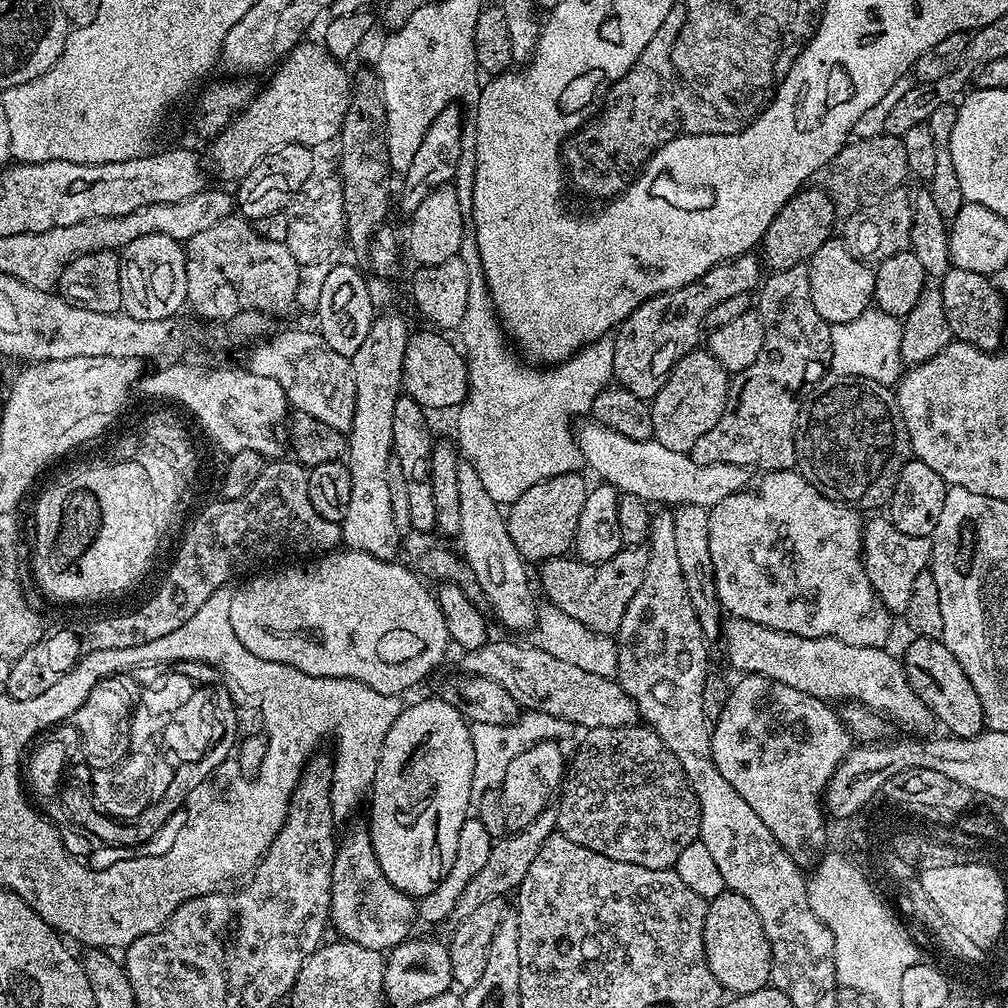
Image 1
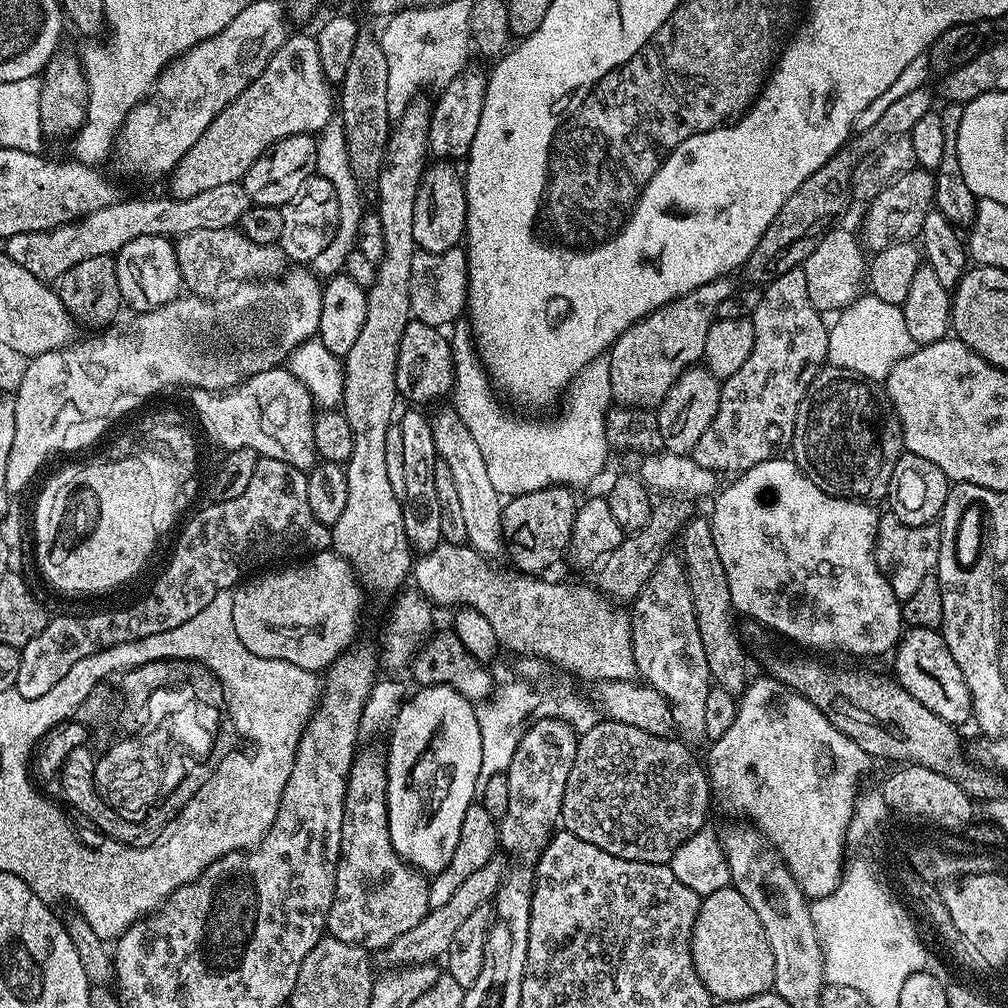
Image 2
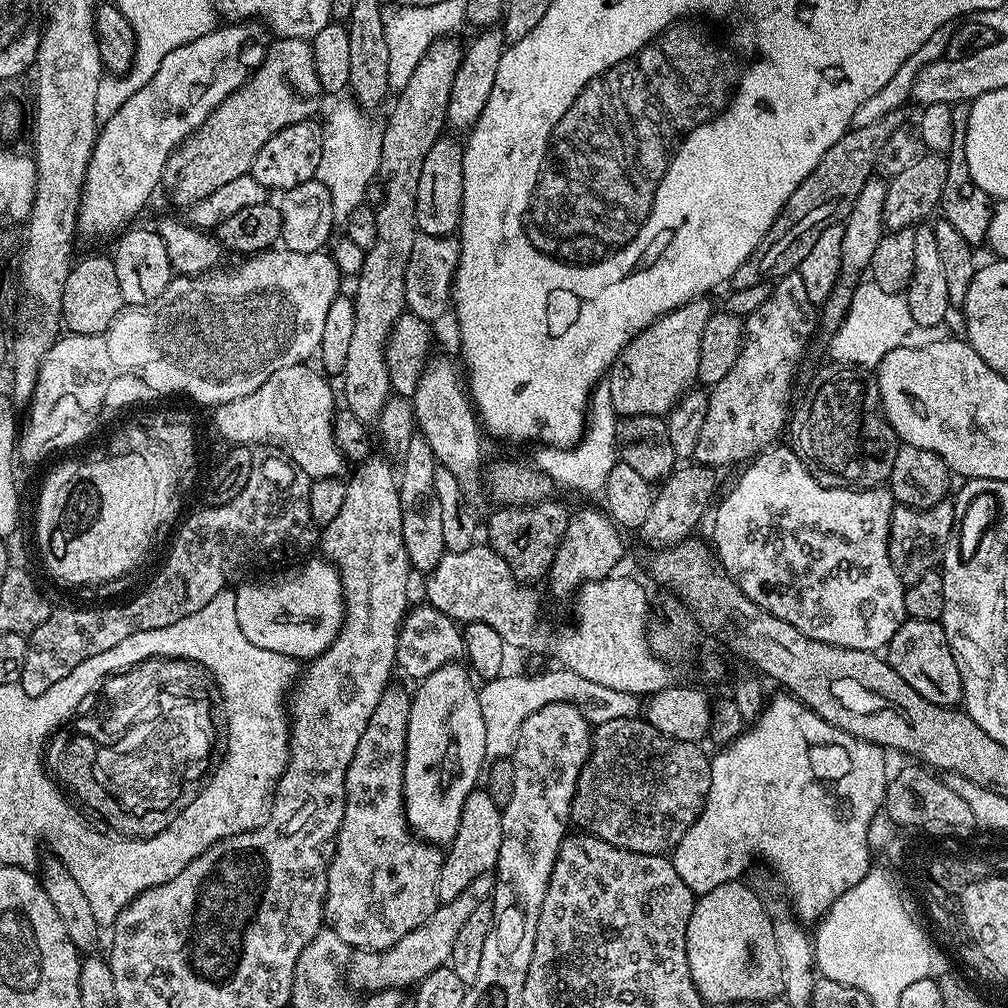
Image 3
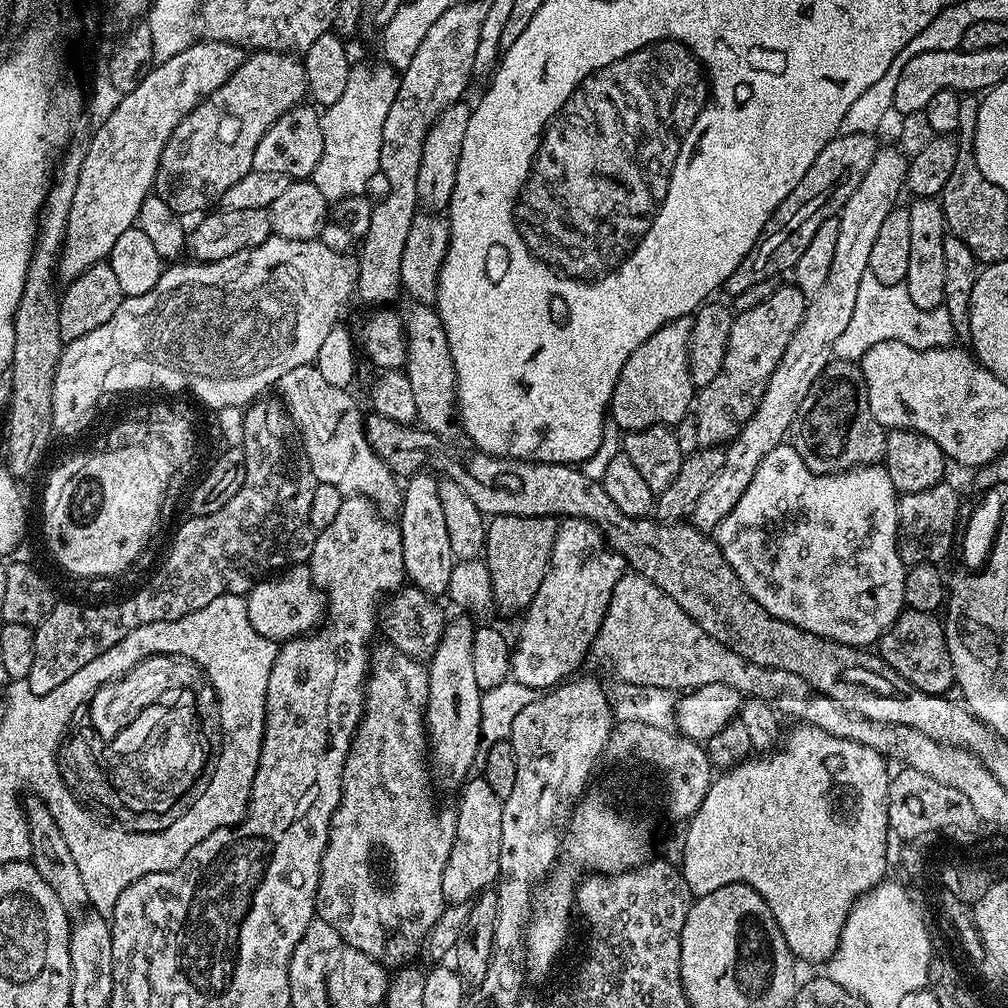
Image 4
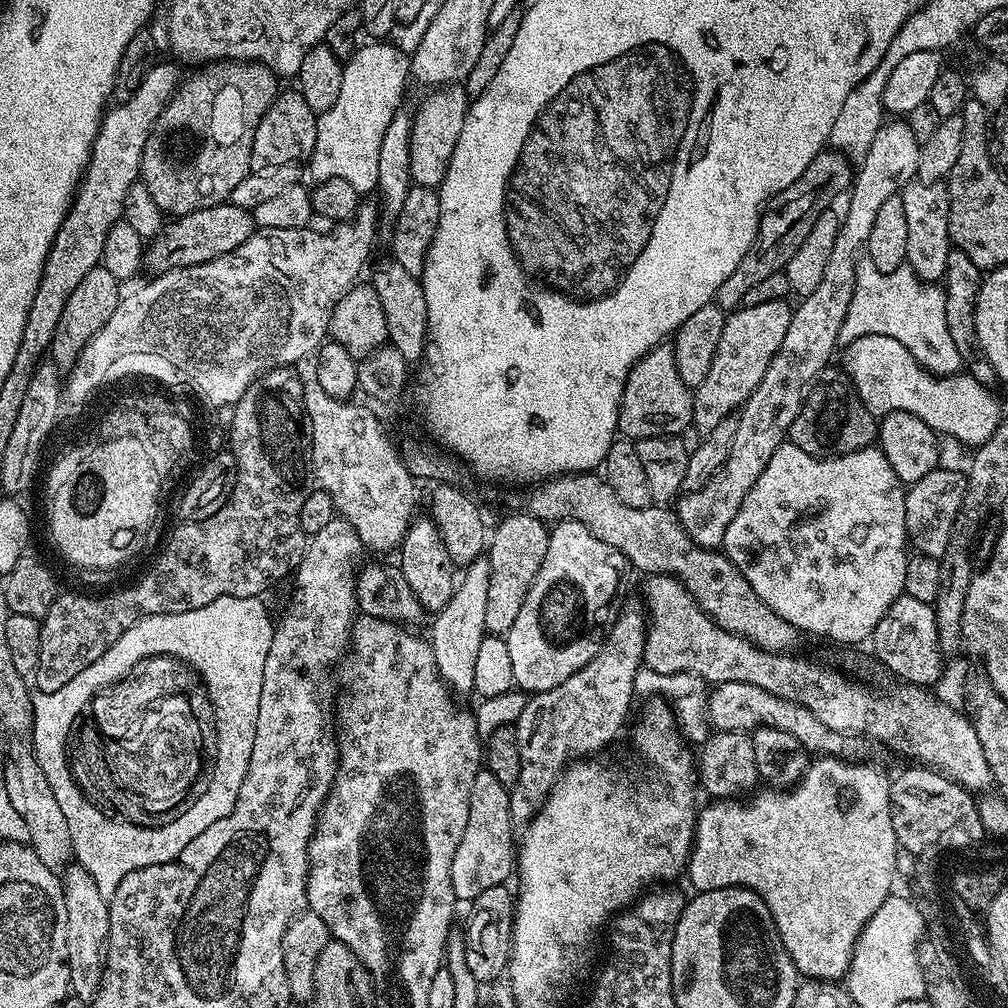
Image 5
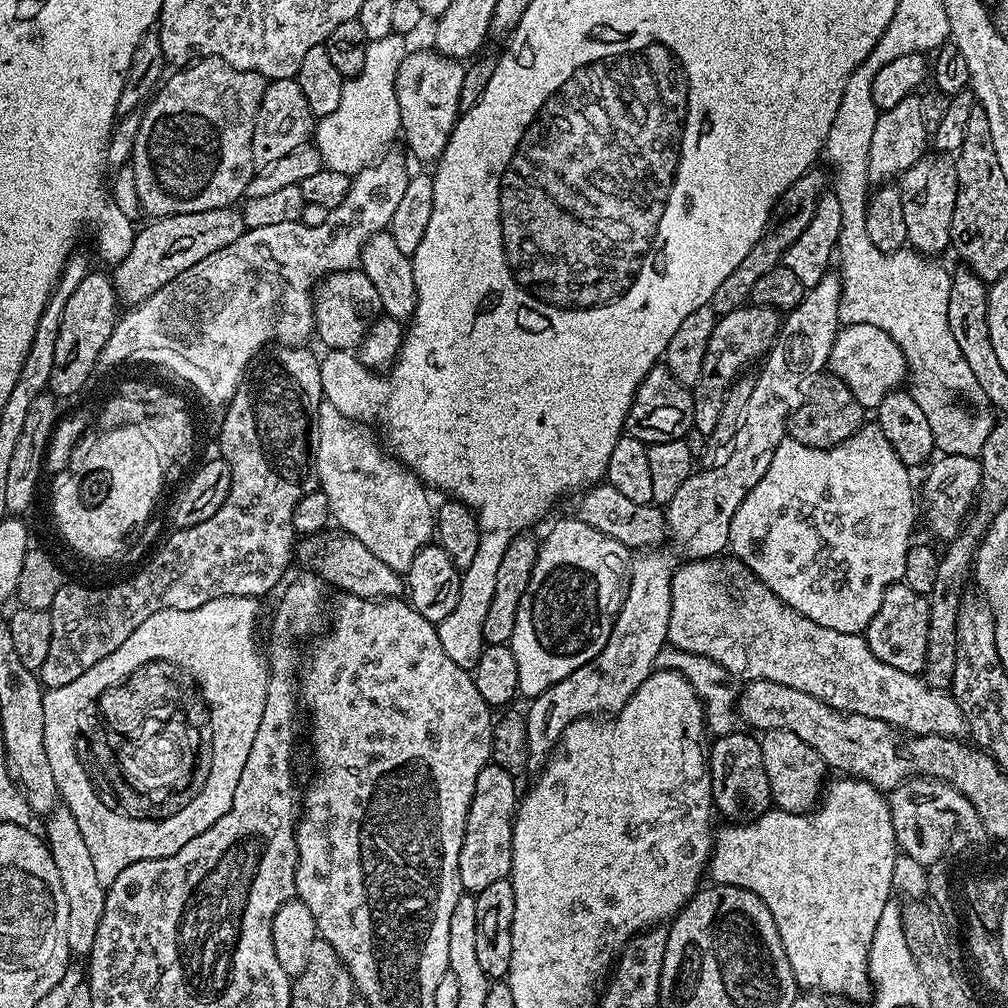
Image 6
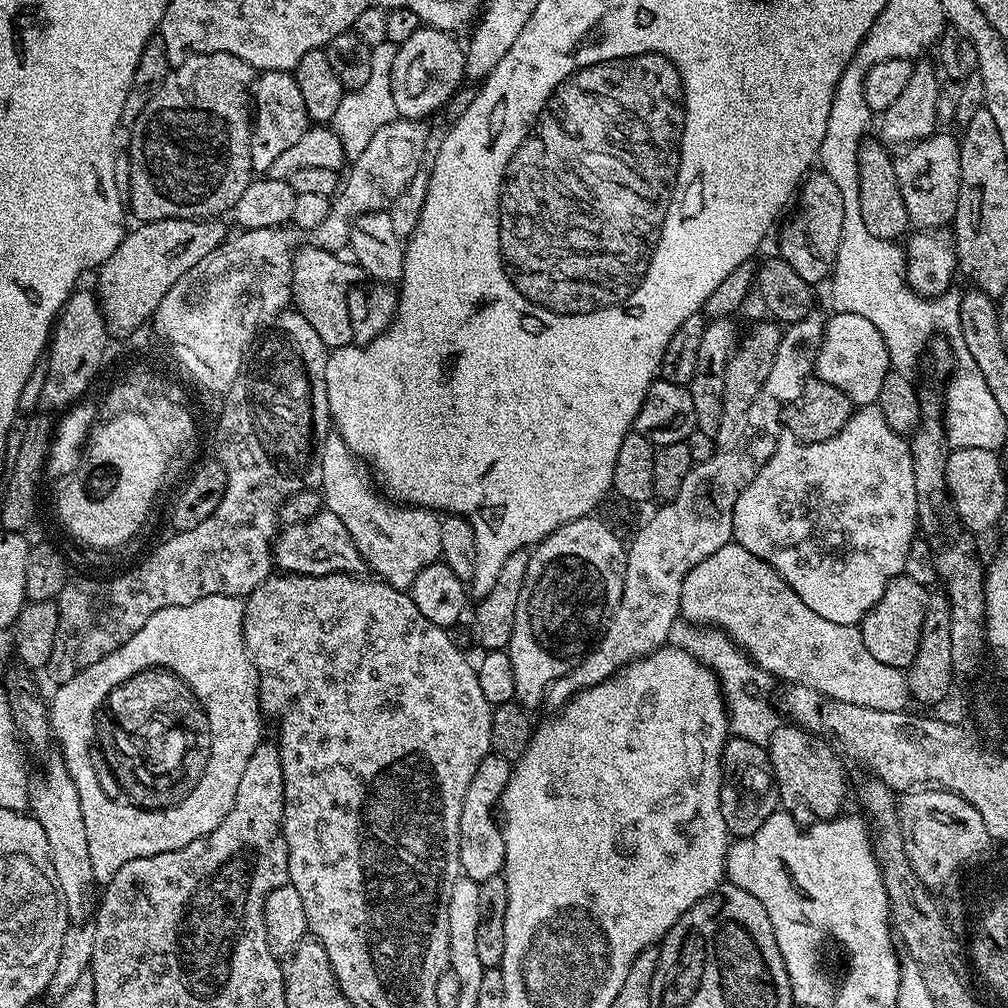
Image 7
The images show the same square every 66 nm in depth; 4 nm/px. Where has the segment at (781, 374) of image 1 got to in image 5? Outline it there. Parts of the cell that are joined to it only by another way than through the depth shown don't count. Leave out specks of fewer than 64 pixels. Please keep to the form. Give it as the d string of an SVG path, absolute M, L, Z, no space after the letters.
M782 299L774 302L744 304L725 315L722 338L718 338L718 350L714 350L714 362L710 362L710 370L706 374L706 379L702 381L702 386L694 389L692 394L692 427L700 431L701 437L710 434L710 430L714 430L718 422L729 419L733 413L743 408L750 394L754 394L758 382L762 382L762 374L766 374L766 366L774 358L774 354L778 354L778 346L782 346L782 338L786 338L786 330L790 327L794 308L788 303L787 299Z

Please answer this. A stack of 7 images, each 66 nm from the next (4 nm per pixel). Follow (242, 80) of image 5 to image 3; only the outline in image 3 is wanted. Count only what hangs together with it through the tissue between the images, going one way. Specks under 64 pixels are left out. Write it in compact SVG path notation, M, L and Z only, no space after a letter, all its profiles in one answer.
M276 38L267 45L264 60L255 72L249 76L248 80L234 94L230 94L223 100L215 110L202 122L202 126L186 137L181 144L170 154L166 162L166 170L162 181L163 191L168 191L168 196L176 204L191 206L197 204L208 194L214 194L214 190L226 186L226 182L231 182L234 178L242 178L252 171L252 163L270 138L278 134L286 126L294 122L313 119L320 108L320 83L318 82L318 72L314 70L314 54L309 41L298 38Z

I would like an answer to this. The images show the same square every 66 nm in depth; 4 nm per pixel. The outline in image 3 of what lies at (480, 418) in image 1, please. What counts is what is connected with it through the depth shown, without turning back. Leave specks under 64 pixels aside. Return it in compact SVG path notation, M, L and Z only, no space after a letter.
M606 382L597 384L592 392L592 399L588 405L586 427L584 435L578 444L571 448L541 447L536 456L535 467L544 472L552 480L553 485L565 484L582 492L599 493L606 486L610 470L618 462L618 449L616 447L616 426L618 417L614 406L610 402L610 386Z

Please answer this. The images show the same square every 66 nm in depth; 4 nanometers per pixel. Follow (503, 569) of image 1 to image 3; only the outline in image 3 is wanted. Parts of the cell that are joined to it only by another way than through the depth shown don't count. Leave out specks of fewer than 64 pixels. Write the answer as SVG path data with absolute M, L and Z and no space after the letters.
M433 359L429 363L424 376L420 380L420 385L416 388L416 393L410 398L412 413L416 415L416 426L419 435L430 442L430 450L434 450L436 463L441 468L450 470L454 478L458 478L460 488L464 491L465 497L473 498L482 492L482 469L480 470L480 459L484 452L480 449L480 432L482 436L482 424L478 419L474 406L470 401L469 393L465 385L456 377L456 368L448 360Z

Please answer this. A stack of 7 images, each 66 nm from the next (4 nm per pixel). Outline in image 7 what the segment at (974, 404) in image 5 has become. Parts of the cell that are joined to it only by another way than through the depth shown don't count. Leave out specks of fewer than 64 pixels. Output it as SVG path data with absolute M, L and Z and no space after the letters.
M832 312L827 317L824 325L824 336L820 339L820 348L816 351L816 367L814 369L815 379L826 382L830 386L836 386L850 398L853 405L872 406L880 399L880 390L886 374L890 370L890 361L886 342L872 322L862 318L862 314L853 312Z

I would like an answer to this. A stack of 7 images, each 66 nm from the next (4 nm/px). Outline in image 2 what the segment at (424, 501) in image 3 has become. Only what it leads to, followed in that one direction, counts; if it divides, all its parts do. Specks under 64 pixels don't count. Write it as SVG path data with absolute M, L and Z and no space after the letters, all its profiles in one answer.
M412 410L416 412L404 412L401 411L398 416L398 427L402 430L402 463L404 464L404 472L405 472L405 481L406 481L406 490L404 491L404 495L402 497L402 503L404 506L404 509L402 510L402 526L406 526L406 538L408 541L411 542L413 549L417 553L423 554L428 553L432 550L434 550L436 547L441 544L441 542L444 539L444 535L442 534L442 506L438 503L438 490L434 486L434 466L437 462L437 454L436 454L436 447L434 446L434 434L432 433L432 421L429 419L429 417L426 415L423 416L423 411L420 410Z

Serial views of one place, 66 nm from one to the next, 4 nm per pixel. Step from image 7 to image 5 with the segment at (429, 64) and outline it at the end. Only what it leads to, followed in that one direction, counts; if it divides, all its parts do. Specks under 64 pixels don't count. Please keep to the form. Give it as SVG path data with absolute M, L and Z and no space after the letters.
M463 83L440 86L429 92L432 93L412 116L410 174L415 187L439 189L450 166L450 154L454 154L454 146L458 146L458 134L462 134L462 122L466 122L470 97Z

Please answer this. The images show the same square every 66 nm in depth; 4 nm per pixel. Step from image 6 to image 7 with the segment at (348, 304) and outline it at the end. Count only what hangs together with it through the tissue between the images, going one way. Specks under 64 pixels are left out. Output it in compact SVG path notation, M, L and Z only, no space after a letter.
M315 246L302 248L292 257L292 304L295 311L301 312L306 322L310 322L314 330L318 330L318 338L322 338L329 350L345 348L353 343L354 315L348 309L348 295L355 284L366 280L366 273L355 262L347 264L346 261L339 260L341 257L337 253Z

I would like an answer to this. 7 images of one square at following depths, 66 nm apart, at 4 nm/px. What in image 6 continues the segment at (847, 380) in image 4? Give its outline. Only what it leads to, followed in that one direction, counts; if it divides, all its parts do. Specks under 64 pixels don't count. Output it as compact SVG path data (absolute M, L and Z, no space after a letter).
M821 374L808 385L802 406L798 406L798 410L794 410L788 419L786 432L791 439L802 442L802 446L833 448L853 436L865 420L866 410L858 398L850 394L850 386L846 386L846 382L837 376Z

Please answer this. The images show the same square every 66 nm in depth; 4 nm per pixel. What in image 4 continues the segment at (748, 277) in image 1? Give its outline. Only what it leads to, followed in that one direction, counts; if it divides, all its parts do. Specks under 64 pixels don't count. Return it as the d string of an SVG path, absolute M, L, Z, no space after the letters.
M692 316L666 322L622 366L614 386L610 405L610 420L621 433L646 430L650 426L675 426L689 415L694 404L694 389L688 369L688 339Z

